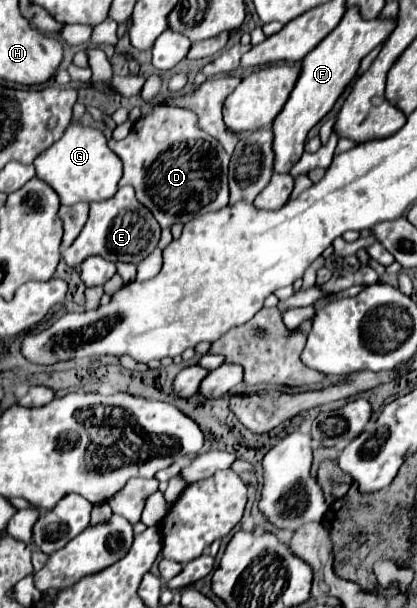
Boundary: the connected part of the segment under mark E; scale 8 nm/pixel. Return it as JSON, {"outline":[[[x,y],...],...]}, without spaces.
{"outline":[[[123,186],[117,190],[117,194],[103,202],[91,202],[89,204],[89,218],[83,226],[77,240],[63,252],[63,260],[69,266],[75,266],[83,262],[87,256],[99,254],[105,260],[111,262],[133,262],[139,264],[159,242],[161,228],[155,216],[135,198],[131,186]]]}

